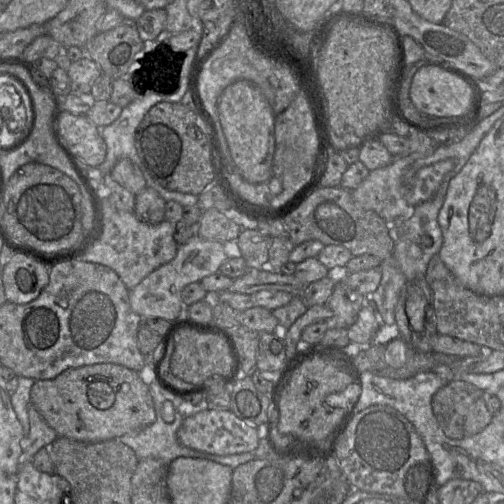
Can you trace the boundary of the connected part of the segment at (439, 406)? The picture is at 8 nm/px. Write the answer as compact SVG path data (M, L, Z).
M453 380L441 387L432 398L434 416L444 434L451 439L462 439L484 430L493 415L486 407L481 389L462 380Z

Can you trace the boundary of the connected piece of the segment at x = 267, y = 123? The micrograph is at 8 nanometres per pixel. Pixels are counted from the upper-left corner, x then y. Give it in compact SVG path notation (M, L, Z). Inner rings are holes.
M238 80L219 96L218 115L228 148L239 174L251 184L267 181L271 176L275 151L275 113L261 90L252 82Z

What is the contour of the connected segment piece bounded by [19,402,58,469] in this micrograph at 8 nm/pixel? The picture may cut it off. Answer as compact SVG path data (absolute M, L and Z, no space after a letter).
M31 402L28 404L28 416L30 430L27 438L30 440L30 446L26 451L22 451L19 457L19 469L23 464L32 463L34 455L58 437L56 431L47 424Z

